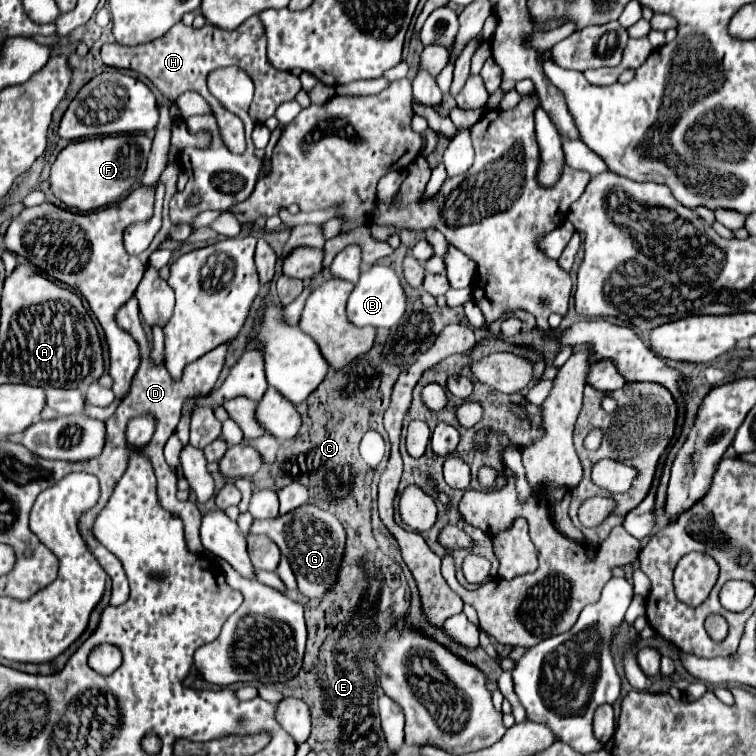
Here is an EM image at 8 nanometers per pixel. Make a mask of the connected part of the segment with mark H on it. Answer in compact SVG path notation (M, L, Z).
M248 18L248 22L244 22L244 26L238 26L236 30L228 32L222 28L216 28L212 24L206 24L202 28L194 28L194 26L186 26L182 22L178 22L176 26L172 26L162 38L156 38L148 44L140 44L140 46L120 46L120 44L104 44L102 50L102 62L106 66L114 66L114 68L124 68L124 70L132 70L138 72L142 76L146 76L160 92L164 98L168 98L170 102L176 102L176 98L180 94L184 94L186 90L194 90L200 96L204 96L208 100L208 104L214 110L214 118L218 120L224 144L236 152L242 154L246 150L246 142L244 142L244 126L242 120L228 112L206 88L206 76L210 70L216 70L220 66L232 66L236 64L238 68L242 68L244 72L250 74L254 86L256 86L256 94L250 106L250 118L256 124L264 124L270 116L274 116L276 108L282 102L294 100L294 96L300 92L300 80L298 76L290 74L290 72L280 72L276 70L272 64L268 64L266 58L266 32L264 26L260 22L260 18Z

